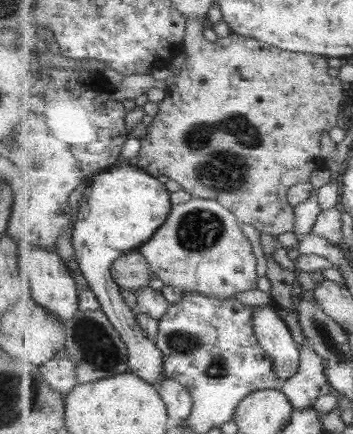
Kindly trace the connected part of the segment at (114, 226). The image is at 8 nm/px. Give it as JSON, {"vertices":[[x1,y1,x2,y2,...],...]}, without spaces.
{"vertices":[[124,163,115,165,110,169,91,178,86,189,84,189,83,199,80,205,77,220,73,225,72,243,75,250,76,261,81,269,83,277,86,279,91,290,96,294,103,313,110,319,113,326,120,332,121,339,129,349,129,369,150,385,158,387,164,381,164,352,161,350,156,339,148,337,144,333,137,321,134,309,124,301,123,289,112,277,112,266,120,256,130,254,144,246,155,236,156,231,162,227,169,219,173,206,171,195,166,189,166,185,146,173,140,167]]}

